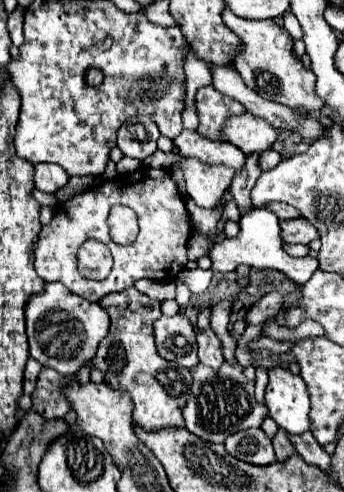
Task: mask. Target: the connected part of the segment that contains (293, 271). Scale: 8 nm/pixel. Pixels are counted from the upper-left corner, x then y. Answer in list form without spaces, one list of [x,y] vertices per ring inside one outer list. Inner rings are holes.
[[[248,211],[240,219],[240,231],[232,239],[224,239],[220,243],[214,243],[210,249],[210,259],[212,259],[212,271],[218,273],[230,273],[236,271],[240,265],[256,267],[256,269],[276,269],[290,277],[292,281],[304,285],[308,283],[310,275],[318,269],[318,259],[314,257],[302,257],[294,259],[282,249],[282,239],[280,239],[280,227],[278,227],[278,217],[272,211]]]

